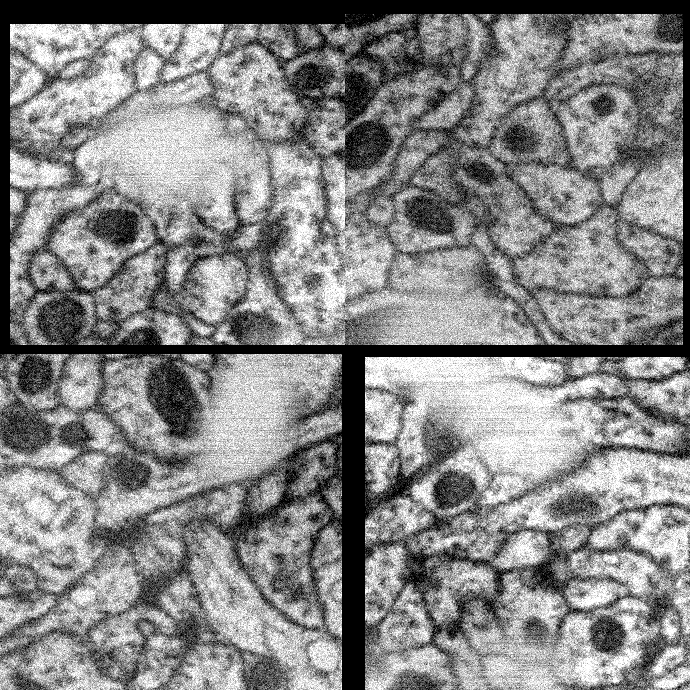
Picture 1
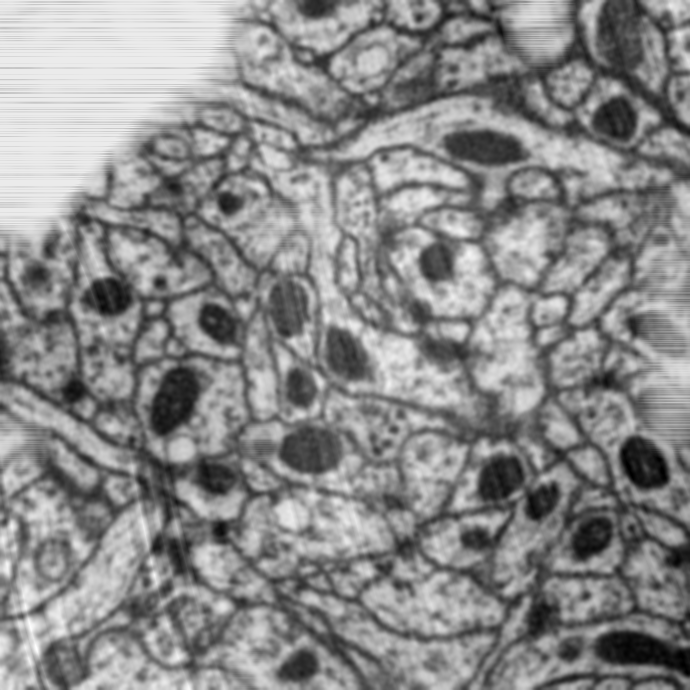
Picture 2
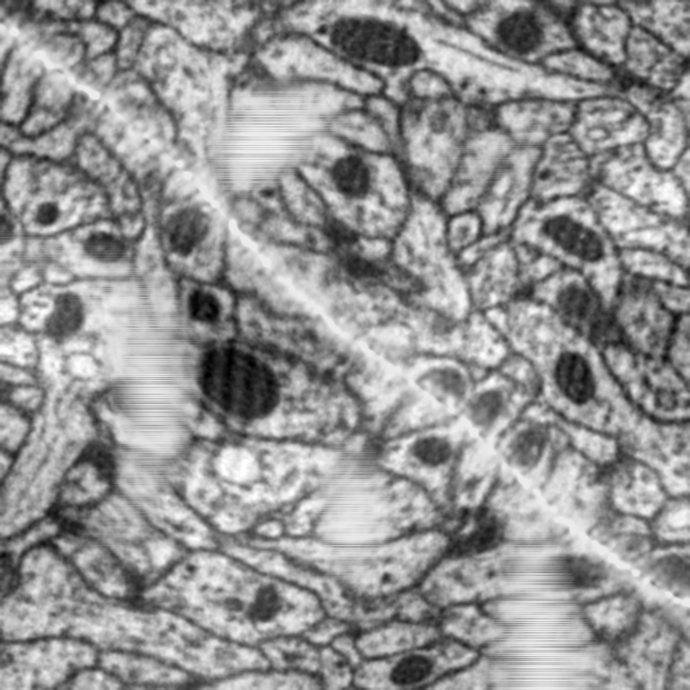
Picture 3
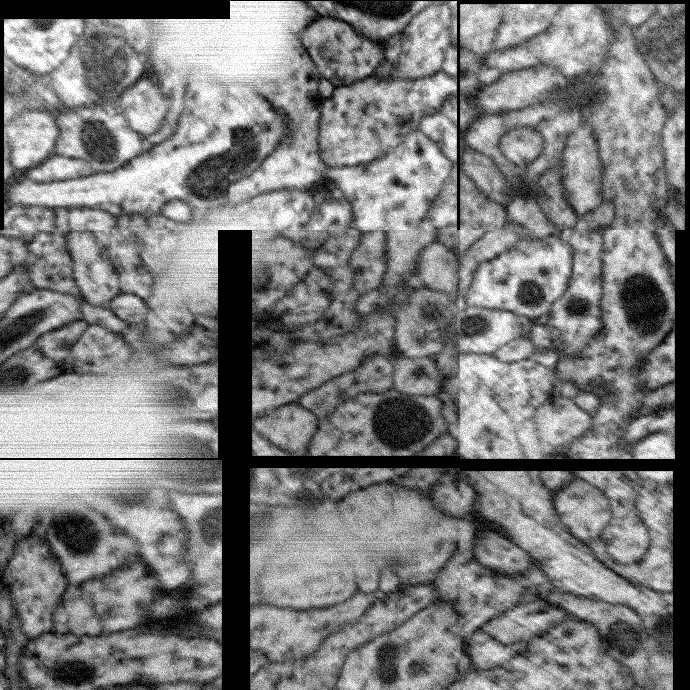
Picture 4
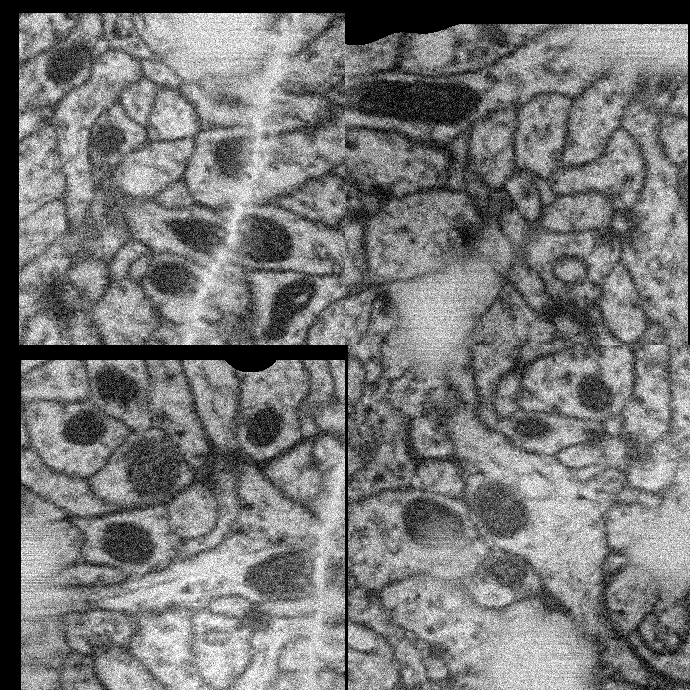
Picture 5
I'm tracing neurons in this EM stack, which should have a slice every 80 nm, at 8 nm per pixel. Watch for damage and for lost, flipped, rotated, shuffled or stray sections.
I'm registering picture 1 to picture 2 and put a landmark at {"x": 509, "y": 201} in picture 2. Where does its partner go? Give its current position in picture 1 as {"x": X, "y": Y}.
{"x": 545, "y": 566}

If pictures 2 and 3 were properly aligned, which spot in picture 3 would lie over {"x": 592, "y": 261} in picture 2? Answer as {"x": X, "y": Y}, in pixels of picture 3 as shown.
{"x": 488, "y": 171}

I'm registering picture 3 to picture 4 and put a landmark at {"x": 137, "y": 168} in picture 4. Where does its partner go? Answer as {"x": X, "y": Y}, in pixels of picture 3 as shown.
{"x": 476, "y": 44}

